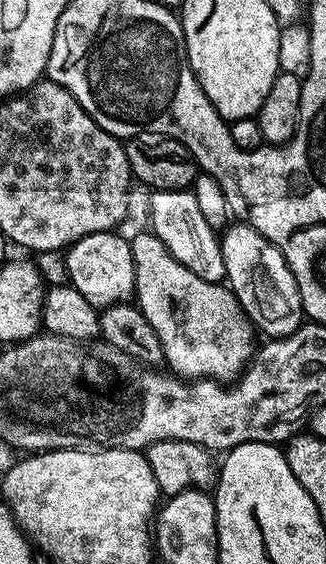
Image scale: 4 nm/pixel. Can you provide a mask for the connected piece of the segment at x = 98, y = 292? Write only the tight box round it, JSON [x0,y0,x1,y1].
[64,231,136,311]

